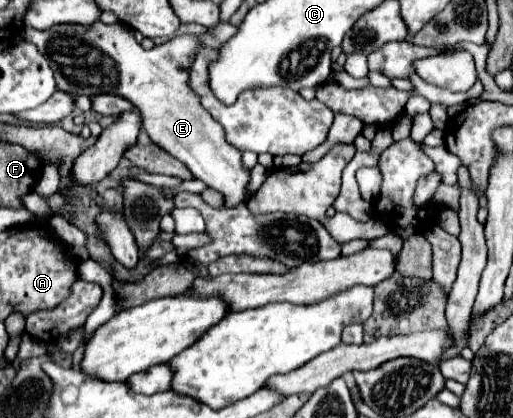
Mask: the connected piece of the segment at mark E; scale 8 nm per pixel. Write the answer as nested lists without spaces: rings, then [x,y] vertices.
[[[95,21],[95,23],[91,23],[91,25],[55,25],[55,27],[45,29],[45,31],[25,27],[25,29],[23,29],[23,39],[29,41],[29,43],[33,43],[33,45],[37,45],[37,49],[43,53],[43,57],[47,57],[47,61],[49,61],[53,73],[55,73],[57,89],[61,89],[61,91],[65,91],[65,93],[71,93],[71,95],[87,95],[87,97],[93,97],[93,95],[99,95],[99,93],[115,93],[115,95],[121,95],[121,97],[129,99],[129,101],[141,111],[141,115],[143,115],[143,129],[149,133],[149,137],[151,137],[159,147],[163,147],[167,153],[171,153],[175,159],[179,159],[179,161],[191,171],[191,175],[193,175],[195,179],[199,179],[199,181],[203,181],[207,187],[213,187],[215,191],[219,191],[219,193],[225,197],[225,205],[227,205],[227,207],[235,207],[235,205],[239,205],[239,203],[243,203],[243,201],[247,201],[247,199],[251,197],[249,191],[247,191],[251,173],[249,173],[249,169],[245,169],[243,163],[241,163],[241,151],[235,149],[231,143],[227,143],[227,139],[223,137],[223,127],[201,107],[199,97],[197,97],[197,95],[191,91],[191,87],[189,87],[189,69],[191,69],[191,63],[193,63],[193,59],[195,59],[199,47],[201,47],[199,37],[195,37],[195,35],[177,35],[177,37],[173,37],[171,41],[167,41],[167,43],[163,43],[163,45],[157,45],[157,47],[153,47],[153,49],[149,49],[149,51],[145,51],[145,49],[135,41],[131,27],[127,27],[127,25],[123,25],[123,23],[105,25],[103,21]]]

